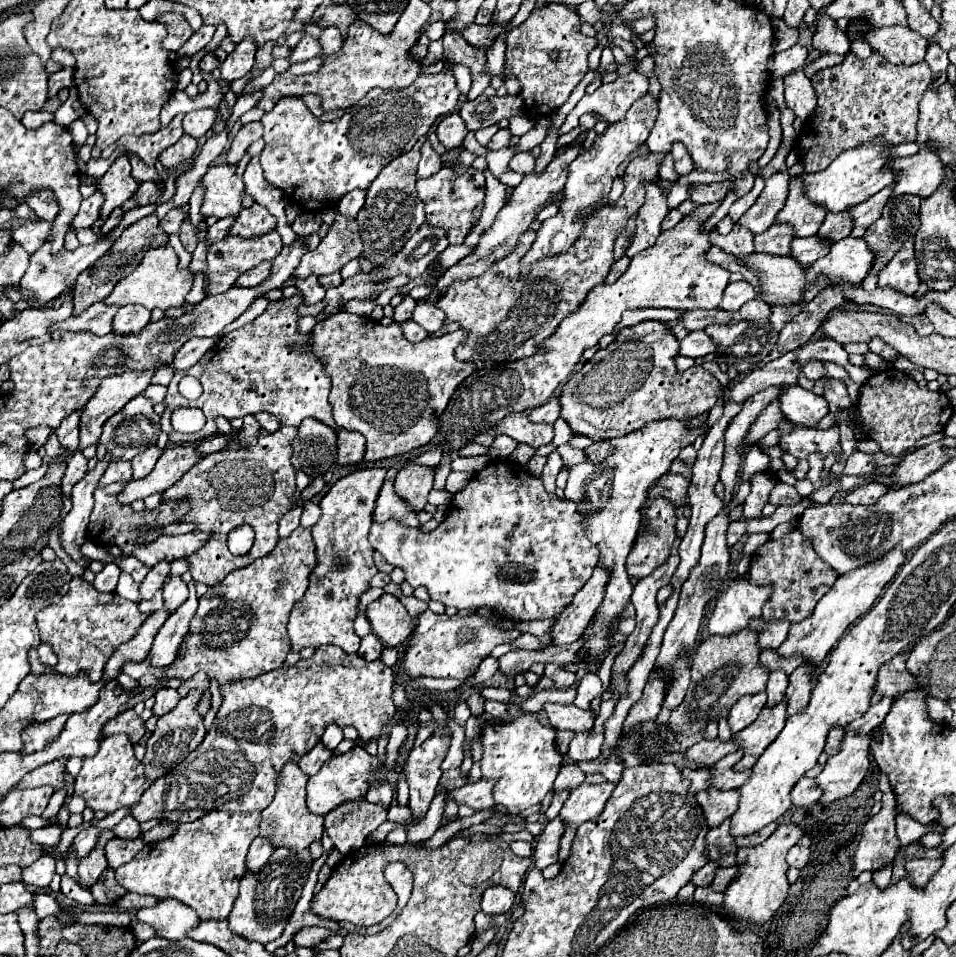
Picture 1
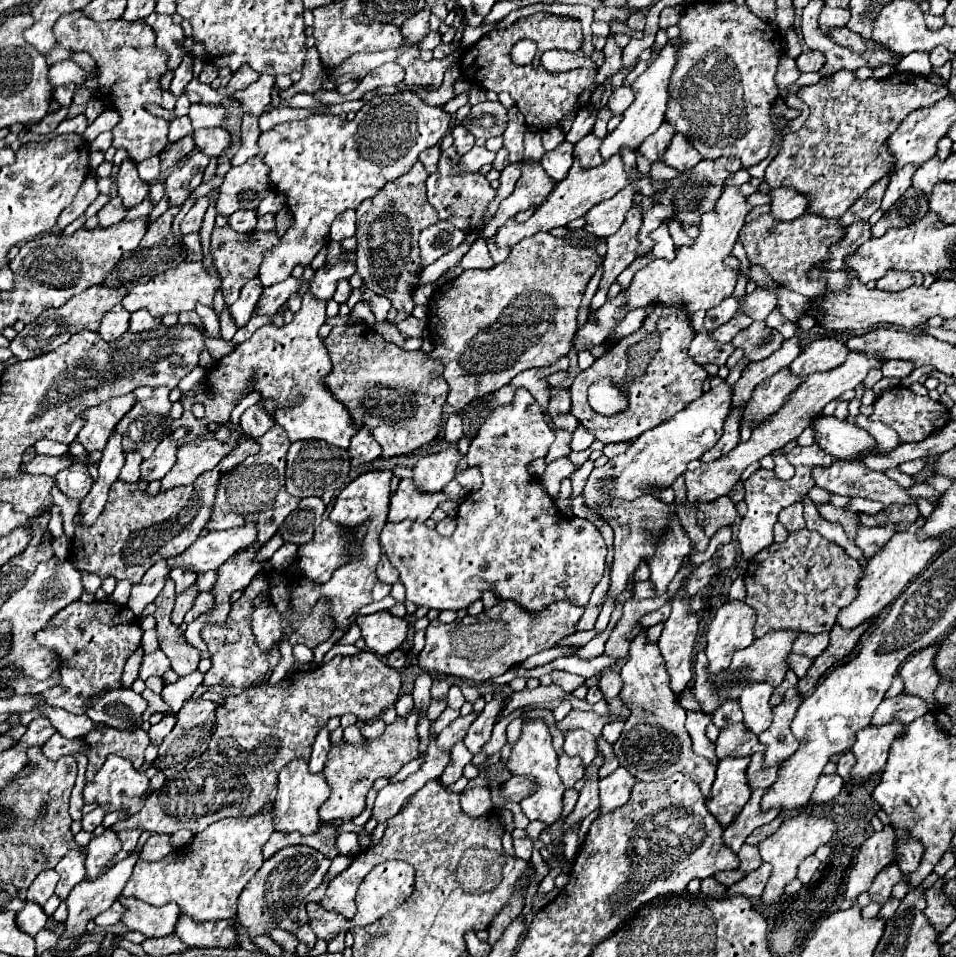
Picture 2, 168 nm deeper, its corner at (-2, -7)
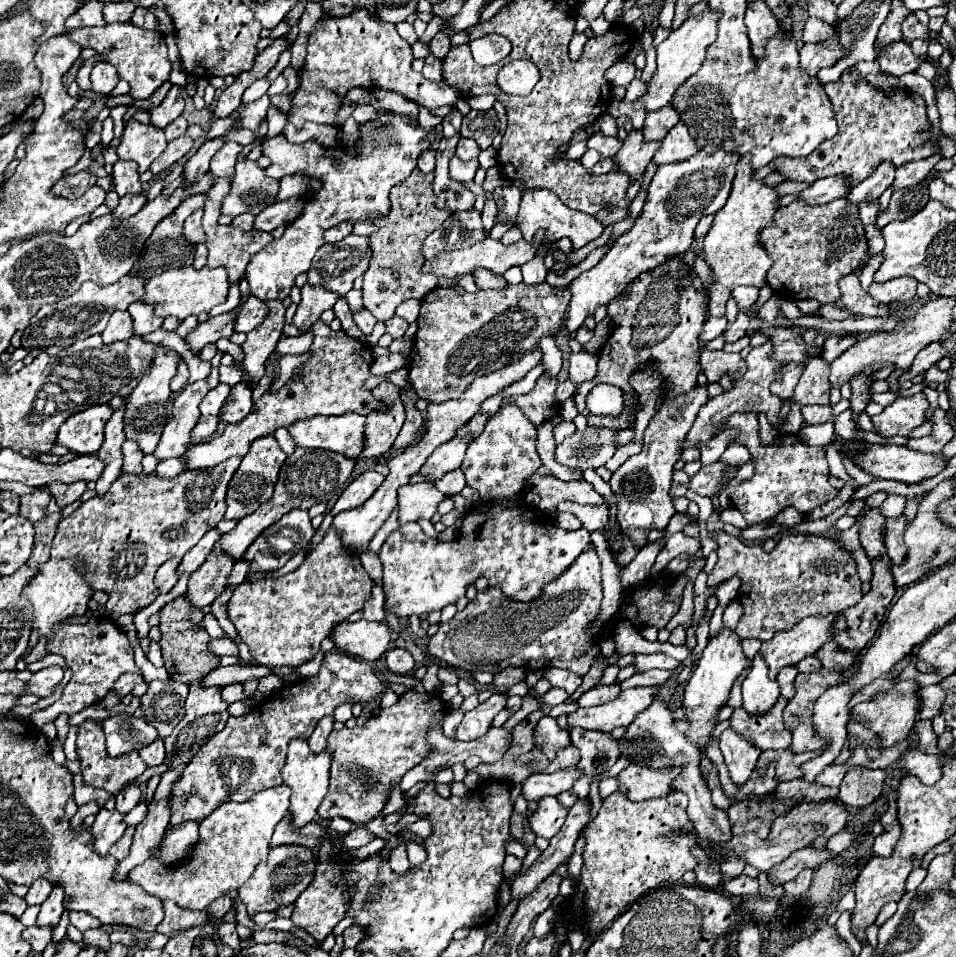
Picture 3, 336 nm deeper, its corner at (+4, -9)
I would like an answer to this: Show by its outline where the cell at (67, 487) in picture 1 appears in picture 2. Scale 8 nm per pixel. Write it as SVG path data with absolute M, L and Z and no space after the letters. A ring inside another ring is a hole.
M72 463L68 469L64 469L56 475L56 481L58 481L60 491L66 497L72 497L78 501L86 497L86 493L90 491L90 487L94 483L90 473L88 473L86 463Z

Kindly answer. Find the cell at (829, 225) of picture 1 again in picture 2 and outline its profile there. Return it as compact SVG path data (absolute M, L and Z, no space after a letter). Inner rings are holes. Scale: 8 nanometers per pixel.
M880 179L878 183L874 183L874 185L838 219L838 223L840 223L842 227L848 227L848 225L852 225L852 223L856 223L856 221L868 221L870 215L880 209L880 201L882 201L882 195L884 195L884 191L886 191L888 181L890 181L890 179Z

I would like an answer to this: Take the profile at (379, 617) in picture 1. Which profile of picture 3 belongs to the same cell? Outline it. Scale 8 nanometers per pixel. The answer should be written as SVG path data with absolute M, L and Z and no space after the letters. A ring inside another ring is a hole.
M360 619L356 623L342 621L332 629L330 639L334 641L338 651L372 663L378 661L388 651L390 629L386 623L366 619Z

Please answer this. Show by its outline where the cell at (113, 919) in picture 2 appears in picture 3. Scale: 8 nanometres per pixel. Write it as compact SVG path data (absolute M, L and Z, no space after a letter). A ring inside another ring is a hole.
M70 913L70 925L74 925L76 929L80 931L86 931L86 929L96 929L100 927L100 921L96 921L96 917L88 917L88 913Z

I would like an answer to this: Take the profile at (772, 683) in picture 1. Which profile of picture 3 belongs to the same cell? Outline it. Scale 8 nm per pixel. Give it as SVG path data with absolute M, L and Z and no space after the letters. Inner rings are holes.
M794 665L790 667L784 667L780 673L778 673L778 683L780 683L780 689L782 689L782 695L784 697L794 697L794 679L798 675L798 669Z

